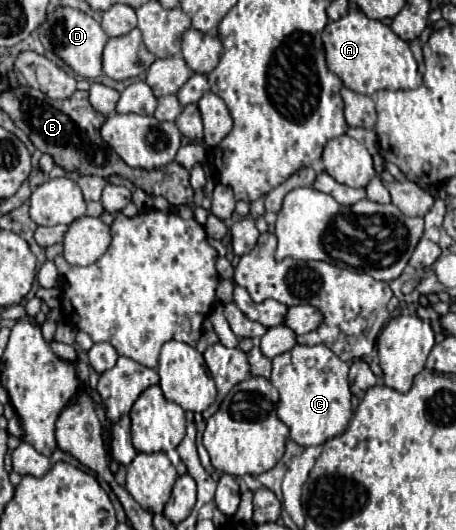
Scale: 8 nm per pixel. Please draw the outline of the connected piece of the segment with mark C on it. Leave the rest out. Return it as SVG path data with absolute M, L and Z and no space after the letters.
M294 345L290 351L280 353L272 359L272 385L280 393L278 401L278 417L282 423L288 425L290 429L290 439L296 441L302 447L312 447L312 445L322 445L328 439L344 433L352 419L352 393L348 385L348 363L336 357L326 345Z

